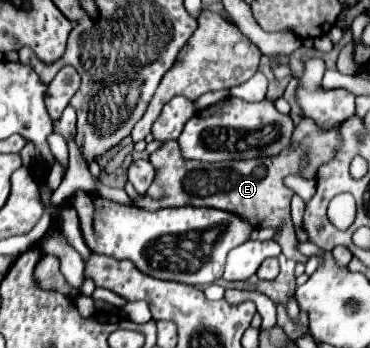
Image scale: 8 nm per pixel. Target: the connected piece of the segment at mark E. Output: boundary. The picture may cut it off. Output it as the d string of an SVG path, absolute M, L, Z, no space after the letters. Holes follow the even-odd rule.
M302 118L294 130L292 144L288 150L284 150L276 158L254 158L254 160L238 160L238 162L192 162L186 160L180 154L180 146L176 140L168 140L158 152L150 154L152 166L156 168L156 178L148 192L136 200L140 208L146 210L160 210L168 206L212 206L220 210L232 210L252 222L256 228L264 226L280 226L282 232L274 238L280 246L286 258L294 262L306 262L306 256L298 250L298 238L290 220L290 200L294 192L284 184L286 176L300 176L304 180L316 178L316 170L320 164L332 160L336 156L336 150L340 148L340 128L328 130L316 130L316 122L308 122L308 118ZM304 150L308 150L308 170L300 170L300 162L304 160Z

